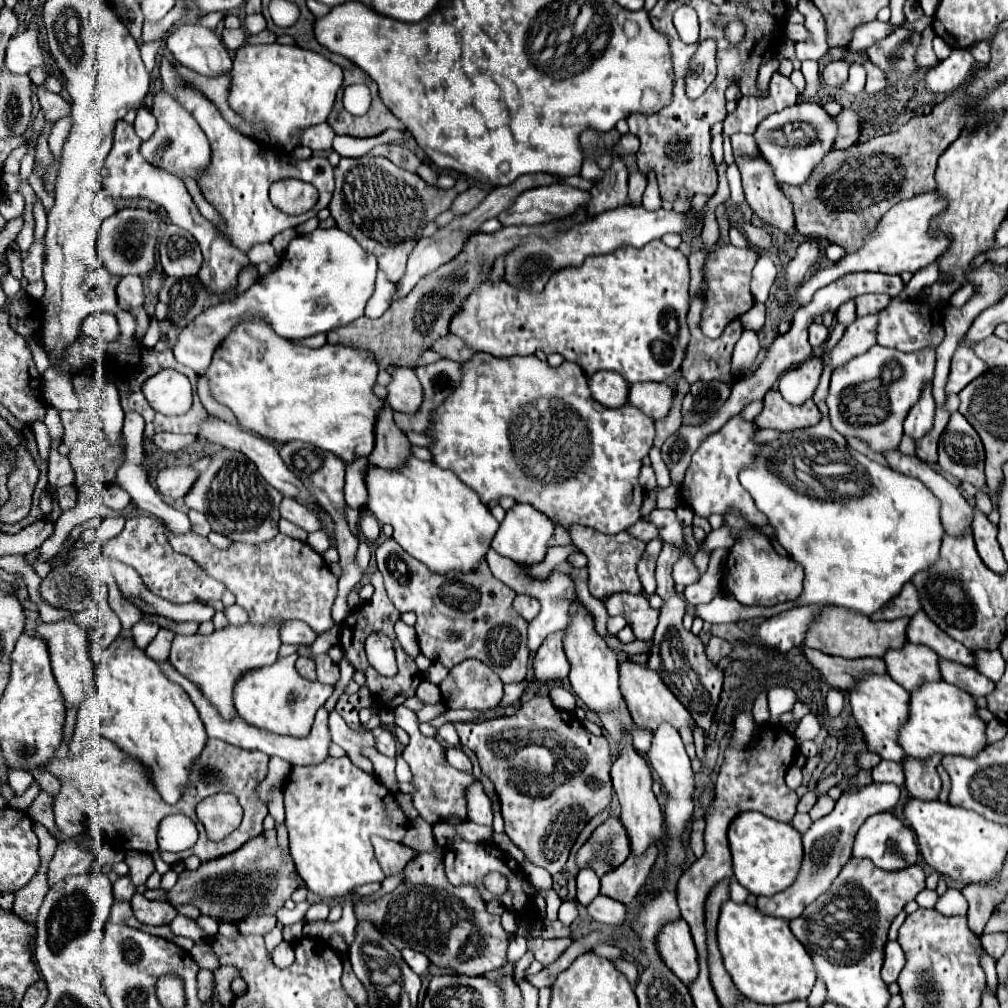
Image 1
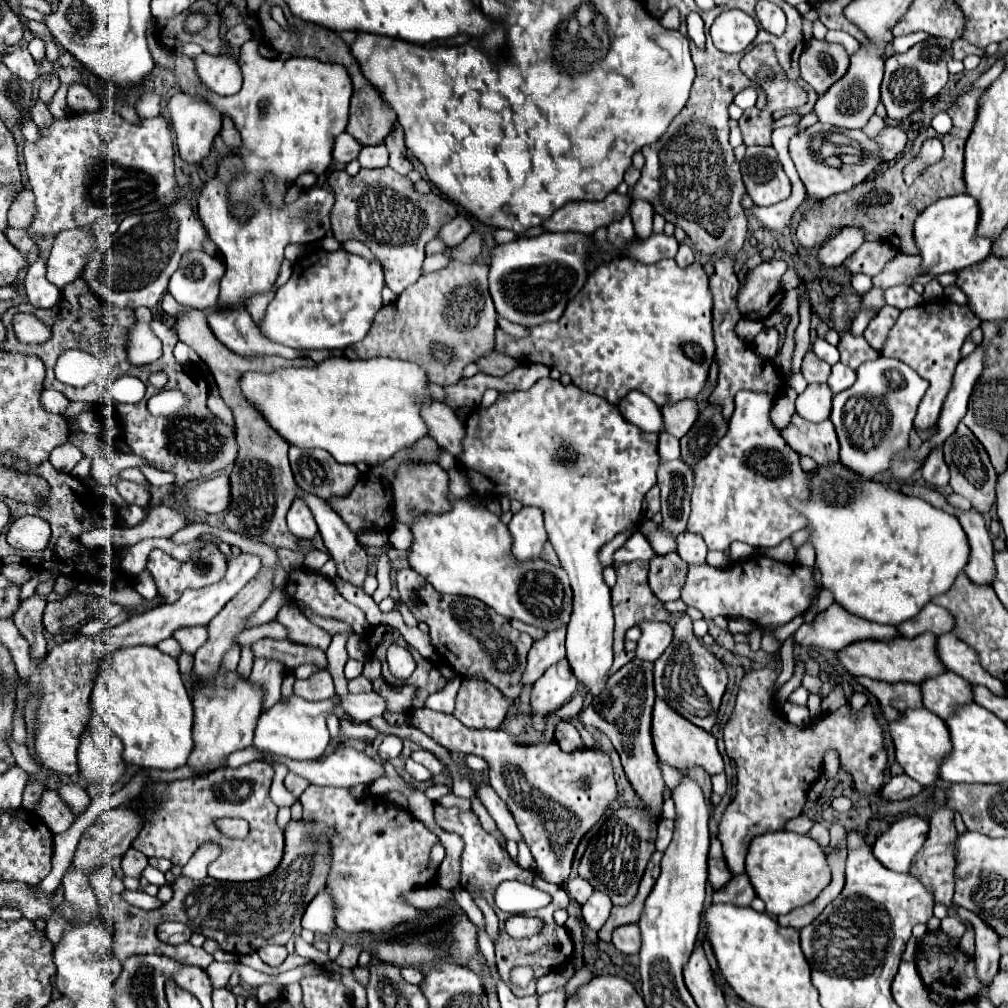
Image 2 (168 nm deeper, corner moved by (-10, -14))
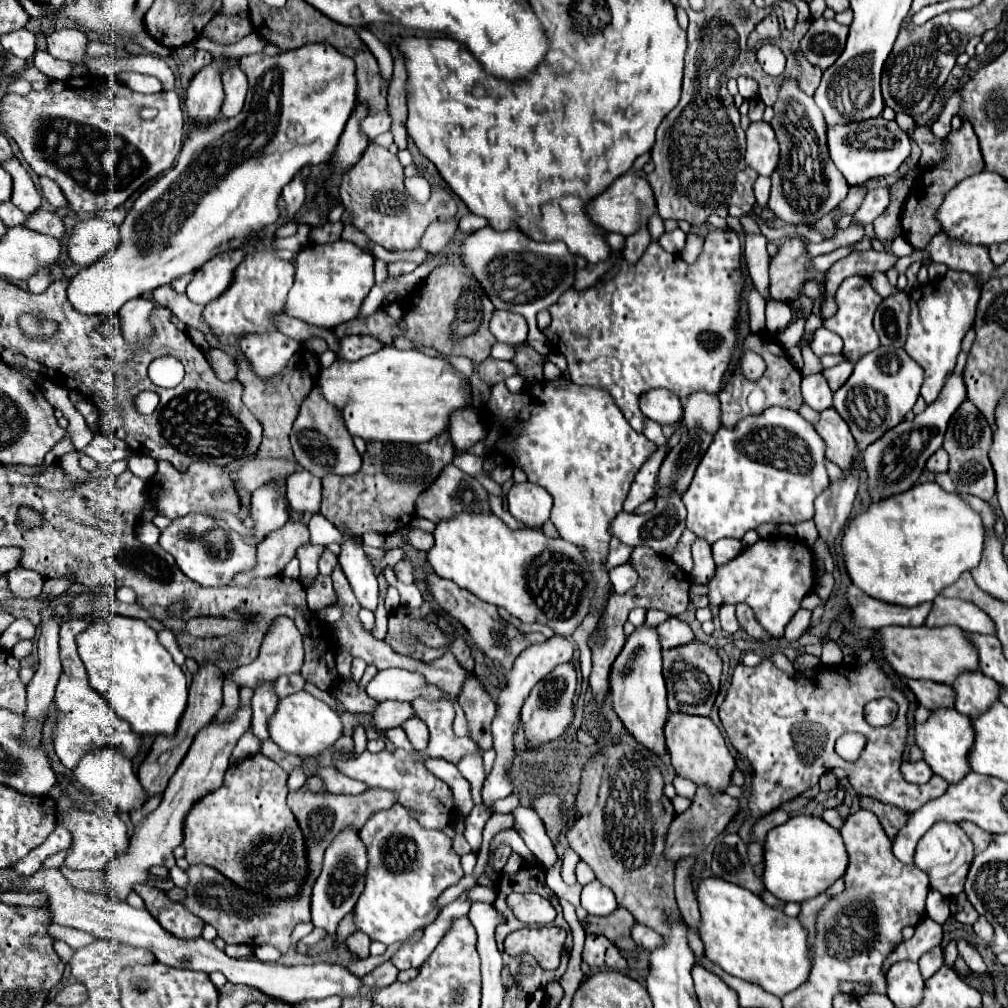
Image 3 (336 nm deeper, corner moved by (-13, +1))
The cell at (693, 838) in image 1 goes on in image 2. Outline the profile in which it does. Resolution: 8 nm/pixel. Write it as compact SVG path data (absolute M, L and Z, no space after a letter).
M711 838L711 848L709 848L709 882L717 890L729 882L729 870L725 864L725 856L721 852L721 842L717 838Z

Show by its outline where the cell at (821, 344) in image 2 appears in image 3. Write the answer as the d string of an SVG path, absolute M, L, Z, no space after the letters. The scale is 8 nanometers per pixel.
M820 327L814 335L814 341L812 341L812 351L822 357L822 355L828 355L828 353L842 353L842 341L840 337L836 337L832 331Z

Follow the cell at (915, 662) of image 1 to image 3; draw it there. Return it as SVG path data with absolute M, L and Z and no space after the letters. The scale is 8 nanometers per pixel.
M964 673L954 683L956 689L956 709L962 715L978 717L1000 701L1002 687L984 673Z

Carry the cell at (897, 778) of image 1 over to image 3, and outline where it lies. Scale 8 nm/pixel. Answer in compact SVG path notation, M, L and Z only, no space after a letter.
M906 761L902 763L902 775L910 783L928 783L934 773L926 761L916 761L916 763Z

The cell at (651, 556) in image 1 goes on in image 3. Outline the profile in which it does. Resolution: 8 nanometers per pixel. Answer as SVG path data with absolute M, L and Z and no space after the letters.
M686 529L686 531L682 533L680 541L678 541L676 553L672 553L672 557L670 557L670 559L672 559L682 571L686 571L686 573L692 571L692 555L690 555L690 547L692 547L694 539L696 539L696 535L694 535L692 531Z

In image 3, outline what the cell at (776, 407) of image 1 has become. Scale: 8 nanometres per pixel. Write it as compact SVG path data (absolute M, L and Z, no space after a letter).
M834 407L822 411L822 417L814 425L814 429L826 441L826 457L842 471L852 469L852 465L856 463L854 459L858 455L858 447L846 421L836 413Z

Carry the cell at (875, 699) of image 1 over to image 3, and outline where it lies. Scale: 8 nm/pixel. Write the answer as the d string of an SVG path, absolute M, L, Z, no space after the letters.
M940 709L928 717L926 723L916 723L916 743L924 751L924 759L932 771L944 777L948 783L962 781L972 769L968 765L968 753L974 745L974 727L970 717L958 713L956 709Z

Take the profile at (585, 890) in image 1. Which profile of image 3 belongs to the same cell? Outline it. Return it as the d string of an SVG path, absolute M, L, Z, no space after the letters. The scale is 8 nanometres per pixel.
M592 881L592 883L584 885L580 905L582 905L582 909L588 911L588 915L600 915L600 917L610 915L618 907L614 893L610 889L606 889L604 885L600 885L600 881Z

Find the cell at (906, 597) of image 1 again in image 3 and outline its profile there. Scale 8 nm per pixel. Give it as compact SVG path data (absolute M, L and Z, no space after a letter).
M938 595L934 599L934 607L926 619L928 627L944 627L944 625L958 625L968 633L980 635L996 635L994 621L980 611L976 605L960 601L960 599L946 599Z

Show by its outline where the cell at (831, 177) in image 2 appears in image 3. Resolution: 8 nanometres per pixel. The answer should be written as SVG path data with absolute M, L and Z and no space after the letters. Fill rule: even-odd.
M876 117L876 119L862 121L862 123L848 123L848 125L842 125L842 127L828 127L828 147L830 147L830 153L832 153L832 161L842 171L842 175L848 181L848 185L862 185L868 179L896 173L898 167L910 155L910 137L908 137L908 133L904 133L896 125L896 121L886 121L882 117ZM870 127L882 129L882 133L888 131L888 147L882 147L880 151L858 151L856 147L848 145L848 135L850 133L860 133L860 131L870 129Z

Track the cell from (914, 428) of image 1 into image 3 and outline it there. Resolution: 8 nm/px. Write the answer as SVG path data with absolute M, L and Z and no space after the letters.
M952 269L944 277L924 283L914 291L910 291L910 305L912 305L910 333L904 349L924 369L922 397L926 403L936 401L948 375L954 371L960 353L960 343L974 323L978 299L980 299L980 285L976 283L976 277Z

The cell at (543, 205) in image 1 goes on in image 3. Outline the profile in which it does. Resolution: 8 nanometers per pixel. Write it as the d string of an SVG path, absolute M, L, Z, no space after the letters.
M626 173L626 175L618 177L600 197L596 197L588 205L588 213L590 213L592 221L598 223L600 227L604 227L606 231L622 233L624 237L628 237L628 235L636 233L640 227L644 227L648 223L648 219L656 213L654 191L652 191L650 183L644 177Z

